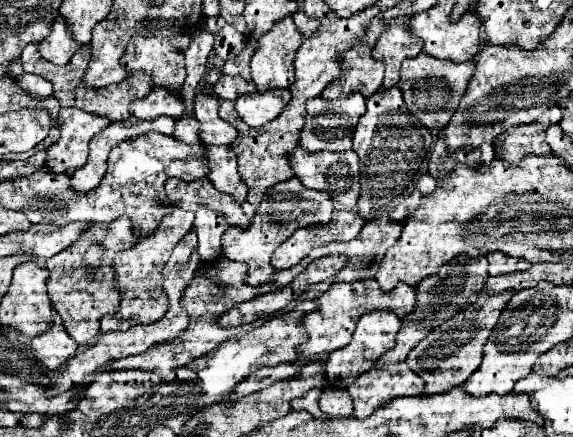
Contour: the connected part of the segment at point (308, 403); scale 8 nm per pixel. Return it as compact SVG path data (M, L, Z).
M315 388L315 390L309 390L305 396L291 400L291 410L307 410L307 412L315 414L315 418L327 418L327 416L325 416L325 414L319 410L319 398L321 392L321 389Z

